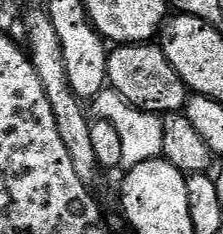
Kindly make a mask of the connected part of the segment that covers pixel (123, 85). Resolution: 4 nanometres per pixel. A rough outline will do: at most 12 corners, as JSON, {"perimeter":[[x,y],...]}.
{"perimeter":[[157,44],[109,50],[108,85],[145,114],[191,97]]}

